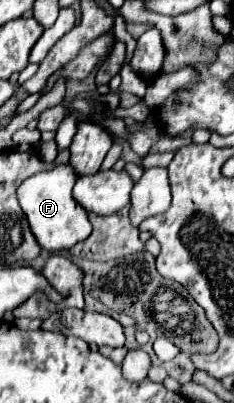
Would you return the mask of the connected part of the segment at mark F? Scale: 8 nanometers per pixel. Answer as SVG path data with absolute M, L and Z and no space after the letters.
M67 162L67 164L57 164L41 174L29 176L17 188L17 198L27 214L33 236L45 250L69 250L91 234L91 222L87 218L87 210L81 208L71 194L75 182L77 182L77 174Z

